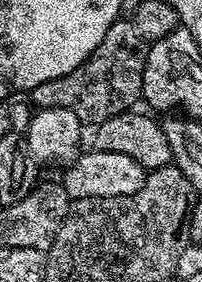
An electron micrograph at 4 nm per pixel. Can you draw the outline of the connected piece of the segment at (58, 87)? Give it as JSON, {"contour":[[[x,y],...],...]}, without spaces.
{"contour":[[[118,19],[107,35],[103,35],[103,43],[99,43],[89,58],[75,67],[75,71],[47,83],[39,83],[39,87],[32,89],[34,106],[37,109],[63,107],[67,111],[75,111],[77,118],[90,127],[99,126],[120,113],[128,113],[136,106],[133,105],[136,101],[142,100],[146,52],[147,43],[139,31],[135,31],[132,20]]]}

